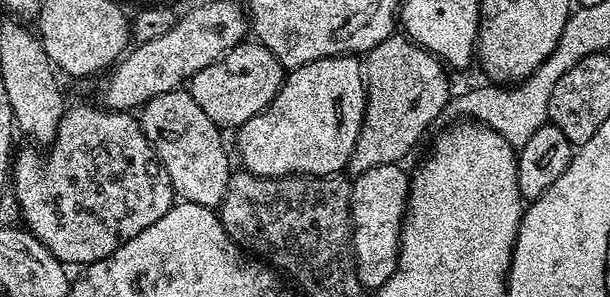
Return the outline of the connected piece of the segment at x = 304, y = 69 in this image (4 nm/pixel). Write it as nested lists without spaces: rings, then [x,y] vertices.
[[[357,56],[325,57],[324,59],[316,59],[312,63],[297,65],[295,69],[289,70],[283,76],[280,91],[274,96],[272,103],[268,103],[266,109],[262,110],[261,113],[258,113],[252,119],[248,119],[248,123],[238,126],[236,136],[238,136],[238,157],[242,160],[241,168],[247,173],[255,173],[261,177],[292,177],[295,175],[303,177],[327,177],[329,173],[341,174],[349,166],[350,156],[356,147],[356,139],[360,135],[360,127],[362,126],[365,110],[366,78],[364,76],[363,62]]]

